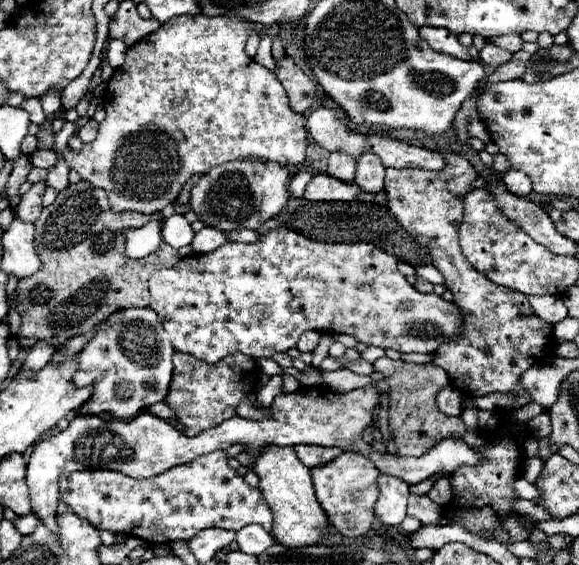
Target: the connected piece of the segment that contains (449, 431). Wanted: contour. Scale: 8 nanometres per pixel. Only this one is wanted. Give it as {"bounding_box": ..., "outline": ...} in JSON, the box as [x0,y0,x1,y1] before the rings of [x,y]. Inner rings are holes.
{"bounding_box":[380,358,466,456],"outline":[[[382,358],[380,372],[384,374],[384,380],[390,386],[390,392],[388,392],[388,420],[390,420],[390,436],[392,436],[392,442],[396,446],[398,456],[422,456],[428,450],[432,450],[444,438],[462,438],[464,436],[466,426],[464,426],[462,418],[460,416],[446,416],[436,406],[436,394],[444,386],[448,386],[448,382],[450,382],[450,378],[444,370],[440,370],[438,366],[430,366],[430,364],[412,364],[412,362],[404,362],[404,360],[394,362],[390,358]]]}

